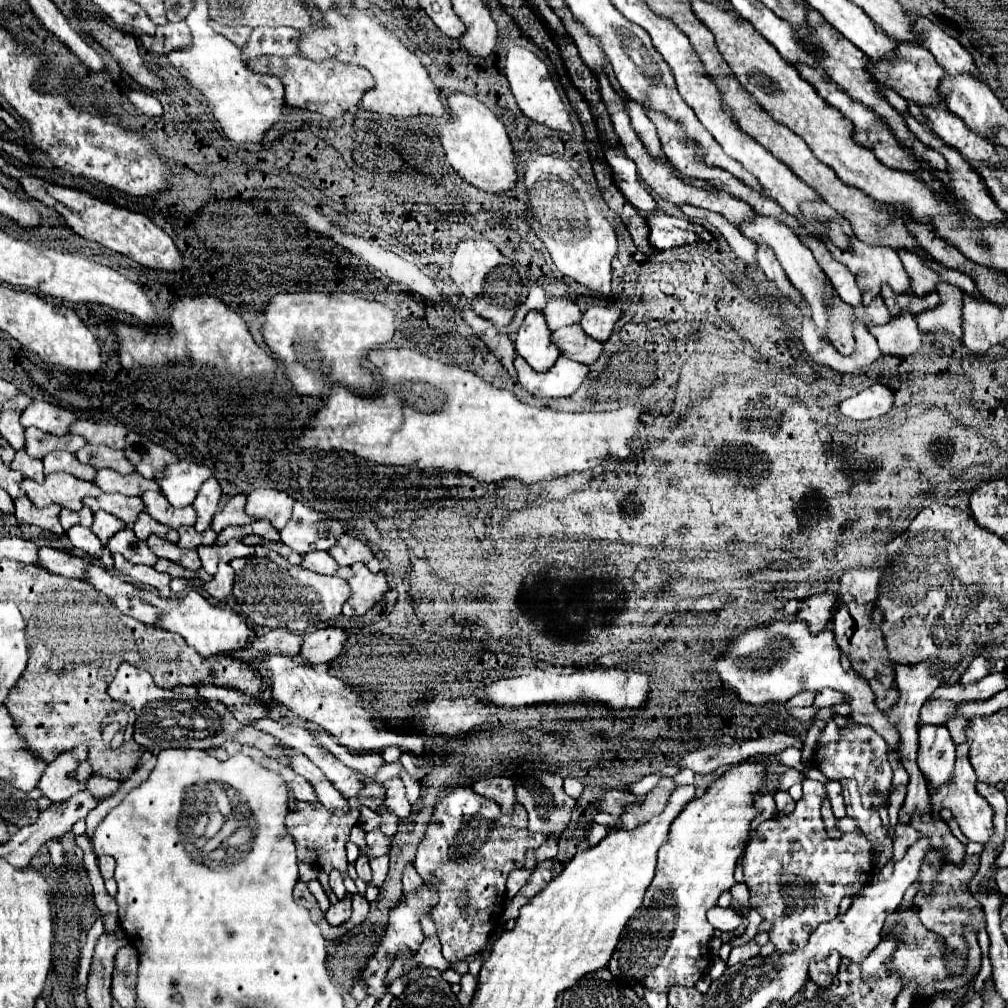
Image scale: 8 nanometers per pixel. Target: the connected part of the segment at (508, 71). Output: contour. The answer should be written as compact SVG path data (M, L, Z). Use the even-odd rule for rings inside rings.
M512 45L510 53L504 57L502 67L504 67L504 75L508 79L508 85L512 89L512 95L516 99L520 111L526 117L530 117L530 119L534 119L534 121L538 121L538 123L542 123L550 129L572 133L572 123L570 123L570 117L568 117L568 109L558 95L558 89L556 89L556 85L554 85L554 81L548 73L548 67L532 51L528 51L520 45Z

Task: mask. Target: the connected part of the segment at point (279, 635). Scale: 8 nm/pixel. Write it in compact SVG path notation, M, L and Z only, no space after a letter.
M276 629L276 631L270 631L266 633L262 639L254 639L252 641L252 649L260 651L260 653L280 653L280 655L298 655L300 651L300 643L302 643L302 637L300 635L294 635L294 633L288 633L284 629Z

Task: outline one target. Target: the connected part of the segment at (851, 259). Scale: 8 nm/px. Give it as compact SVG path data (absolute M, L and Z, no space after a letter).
M852 235L852 251L840 251L838 247L828 247L828 249L832 251L836 261L846 265L854 273L856 283L858 283L858 287L862 291L862 303L864 305L868 305L874 297L878 297L884 285L892 287L894 293L912 293L910 277L908 277L902 261L900 261L896 249L892 249L892 247L872 247L872 245L860 243L854 235Z

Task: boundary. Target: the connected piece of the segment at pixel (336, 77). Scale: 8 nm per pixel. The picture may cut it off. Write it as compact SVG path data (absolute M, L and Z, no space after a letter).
M262 55L262 57L250 59L248 67L258 73L280 77L280 81L284 83L284 89L286 89L286 103L288 105L310 109L310 111L316 111L316 113L330 117L330 119L340 117L348 107L356 105L362 99L364 91L368 87L372 87L372 83L374 83L372 75L364 67L352 65L352 63L340 63L334 59L316 63L316 61L306 59L302 55L290 55L290 57Z

